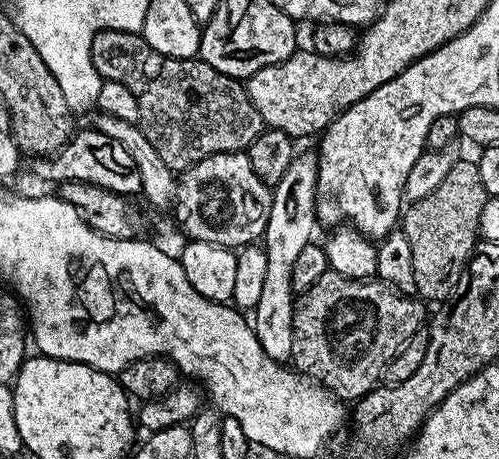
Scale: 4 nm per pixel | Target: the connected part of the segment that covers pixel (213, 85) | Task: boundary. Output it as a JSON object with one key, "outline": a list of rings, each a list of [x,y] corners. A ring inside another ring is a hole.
{"outline":[[[97,32],[90,46],[90,60],[105,81],[125,84],[138,98],[139,130],[160,154],[161,161],[176,173],[187,171],[207,156],[244,152],[266,130],[240,80],[213,69],[198,57],[181,59],[157,54],[138,32]]]}

